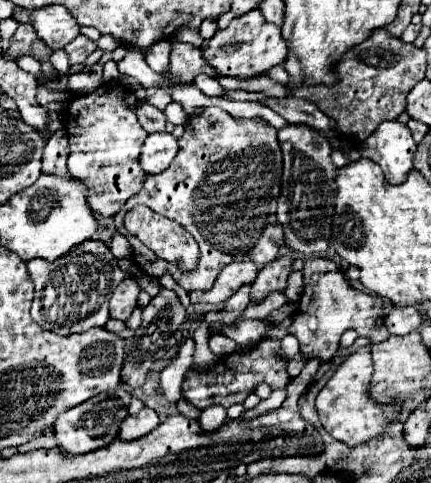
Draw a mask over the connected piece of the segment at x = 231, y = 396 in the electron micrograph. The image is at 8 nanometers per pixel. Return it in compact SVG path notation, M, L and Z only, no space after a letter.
M265 338L245 352L233 352L219 358L209 370L189 368L183 380L183 396L199 410L205 410L215 404L229 408L237 402L243 402L247 394L253 392L263 382L267 382L273 390L283 390L291 380L291 376L287 374L287 362L289 360L281 356L281 342Z

